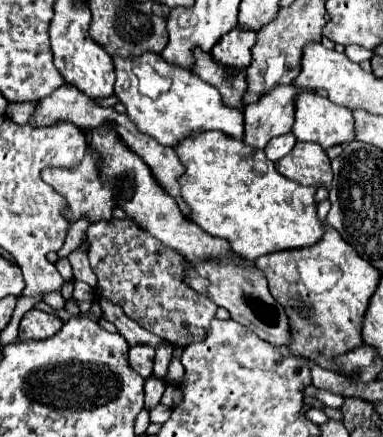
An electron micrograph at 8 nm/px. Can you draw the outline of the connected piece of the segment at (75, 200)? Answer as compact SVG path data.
M87 147L85 157L81 159L79 167L47 167L47 169L41 171L41 179L45 183L49 183L67 201L67 211L63 213L63 217L69 223L75 223L81 217L87 217L89 223L113 219L113 209L117 207L121 193L133 191L133 177L131 177L131 173L127 173L125 177L119 177L119 179L101 181L99 161L101 161L101 157L95 151L91 151L91 147Z

